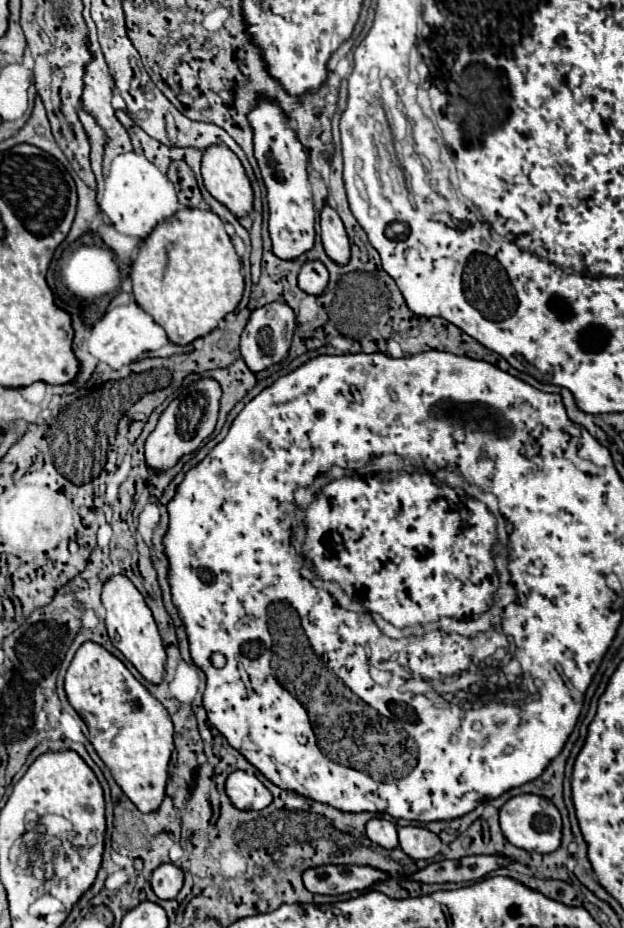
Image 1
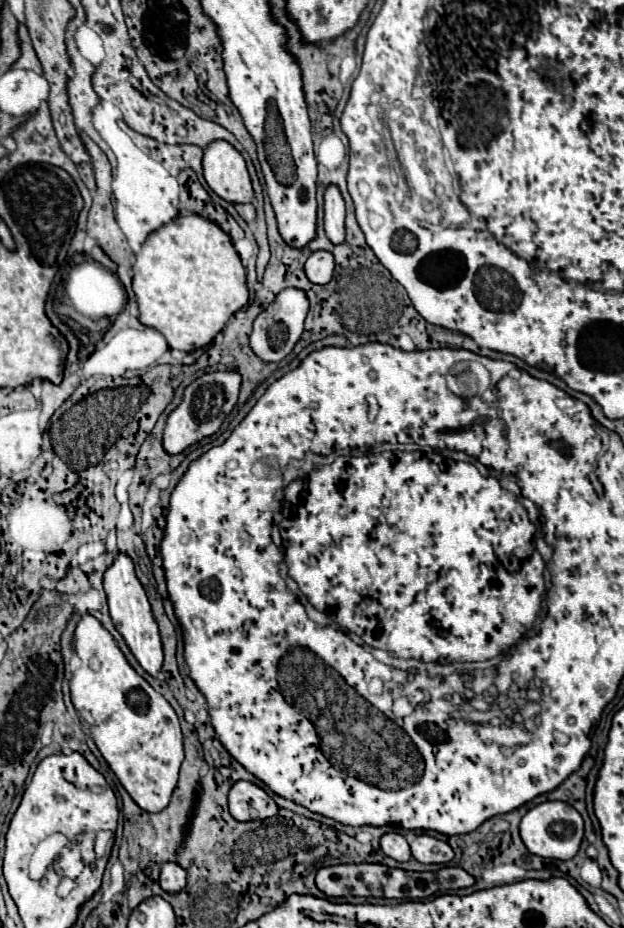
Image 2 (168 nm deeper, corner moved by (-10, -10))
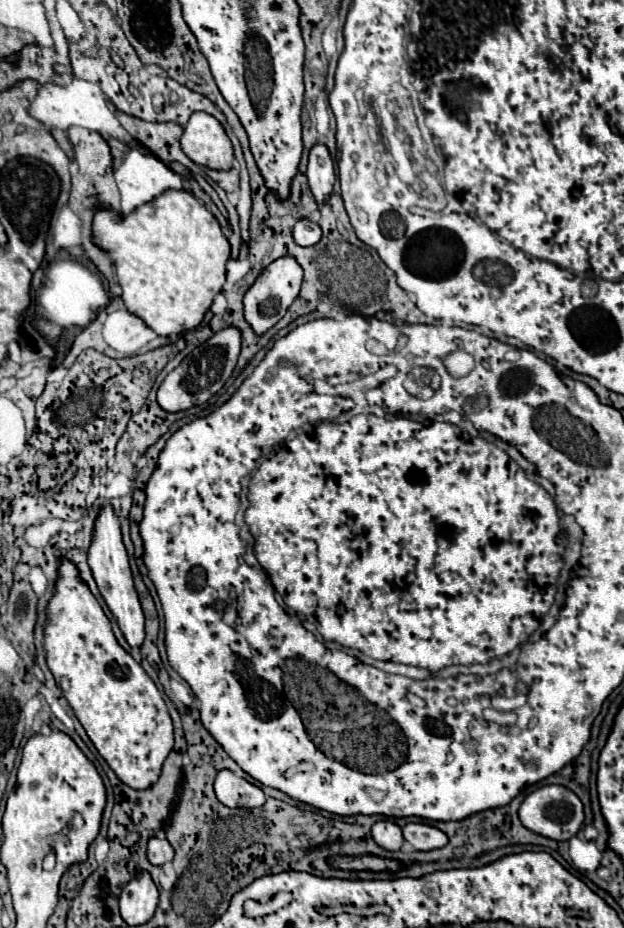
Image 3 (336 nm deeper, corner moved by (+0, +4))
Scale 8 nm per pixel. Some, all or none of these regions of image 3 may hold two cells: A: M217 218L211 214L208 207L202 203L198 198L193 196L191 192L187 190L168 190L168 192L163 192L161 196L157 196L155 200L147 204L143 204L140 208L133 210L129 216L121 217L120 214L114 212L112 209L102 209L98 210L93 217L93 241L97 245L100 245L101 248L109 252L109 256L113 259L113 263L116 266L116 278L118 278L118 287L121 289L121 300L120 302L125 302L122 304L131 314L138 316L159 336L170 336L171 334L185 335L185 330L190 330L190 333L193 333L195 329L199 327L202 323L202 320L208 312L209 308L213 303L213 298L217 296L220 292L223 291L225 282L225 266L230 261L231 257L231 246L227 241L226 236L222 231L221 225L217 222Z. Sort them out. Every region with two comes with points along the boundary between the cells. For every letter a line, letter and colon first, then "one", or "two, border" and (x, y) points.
A: one

